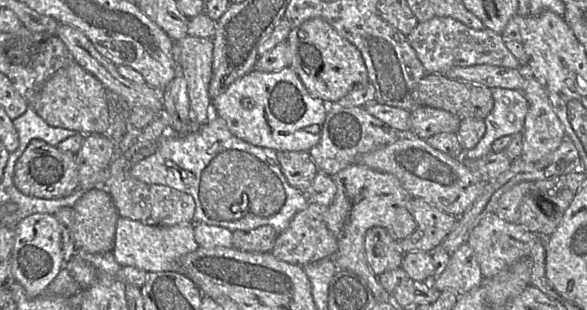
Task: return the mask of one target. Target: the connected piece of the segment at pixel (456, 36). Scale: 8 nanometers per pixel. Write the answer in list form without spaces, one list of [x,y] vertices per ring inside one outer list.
[[[434,17],[428,21],[419,22],[406,38],[427,74],[445,74],[454,67],[475,65],[520,69],[518,60],[505,46],[505,40],[501,34],[487,28],[474,30],[450,17]]]

